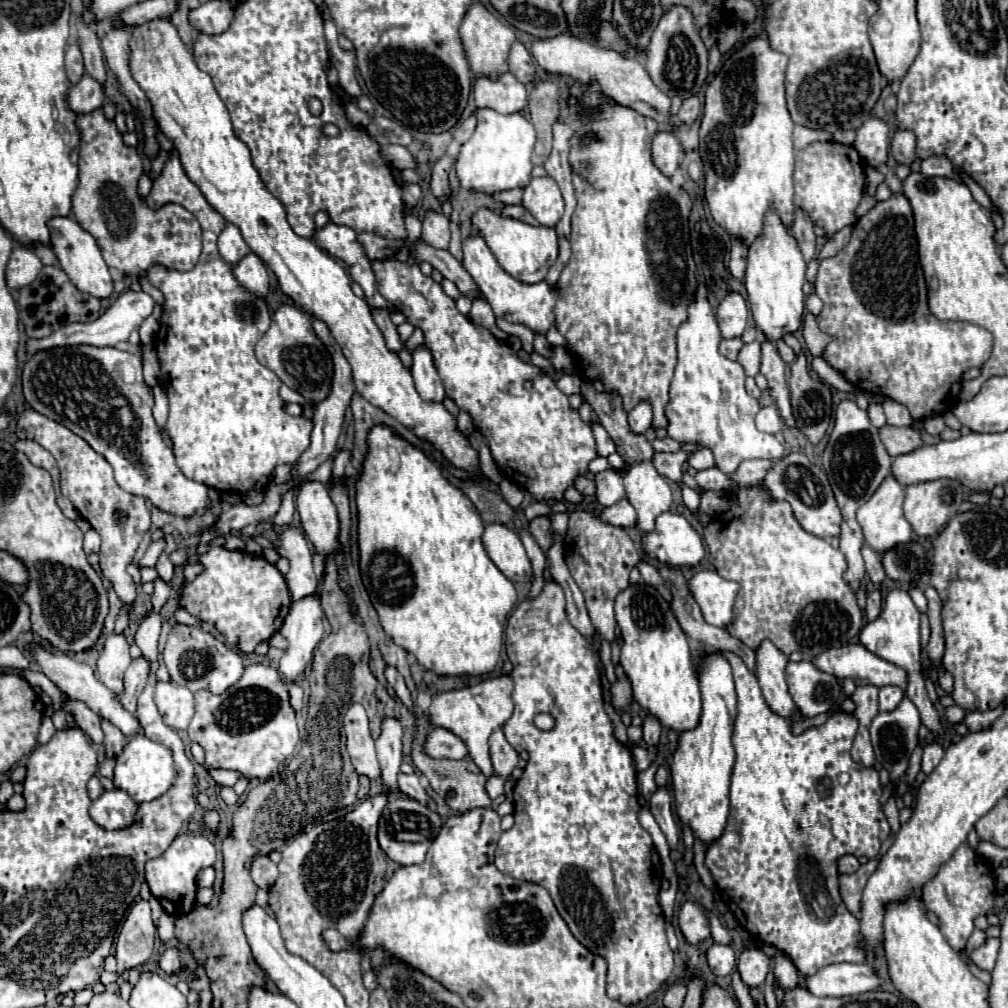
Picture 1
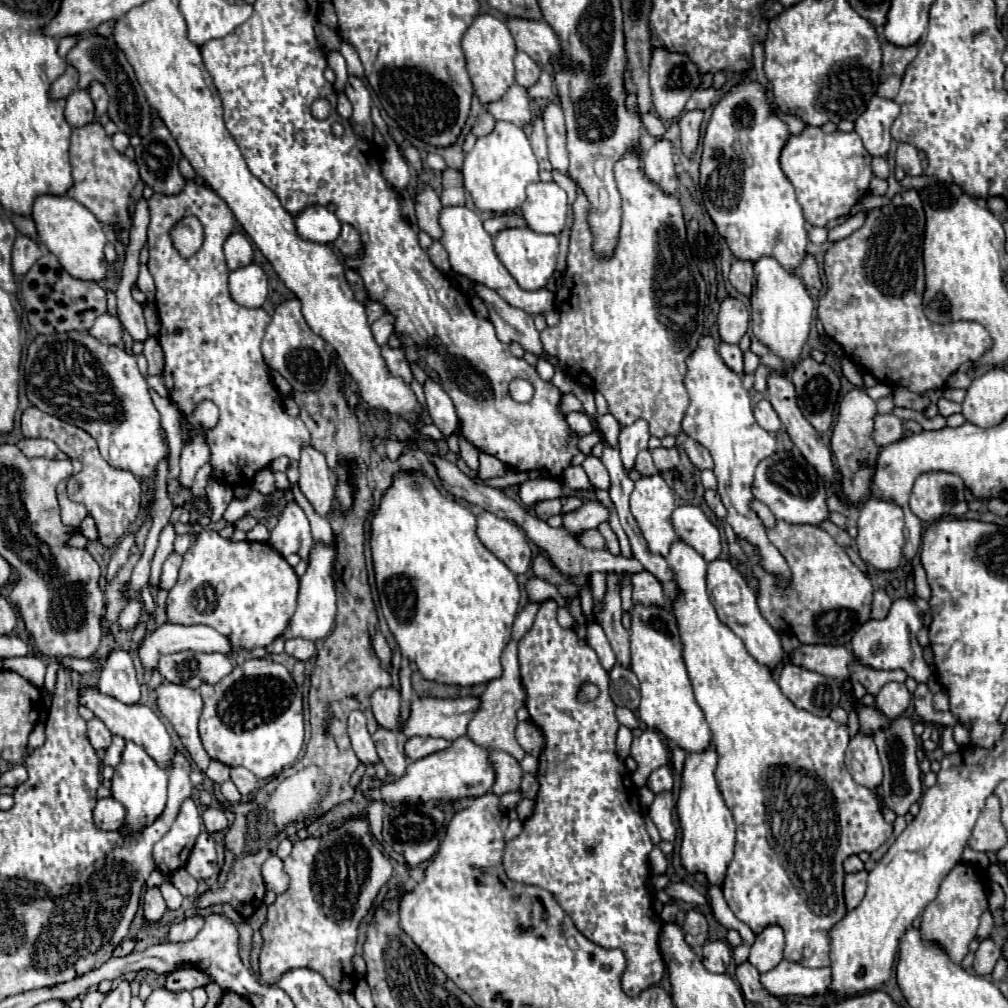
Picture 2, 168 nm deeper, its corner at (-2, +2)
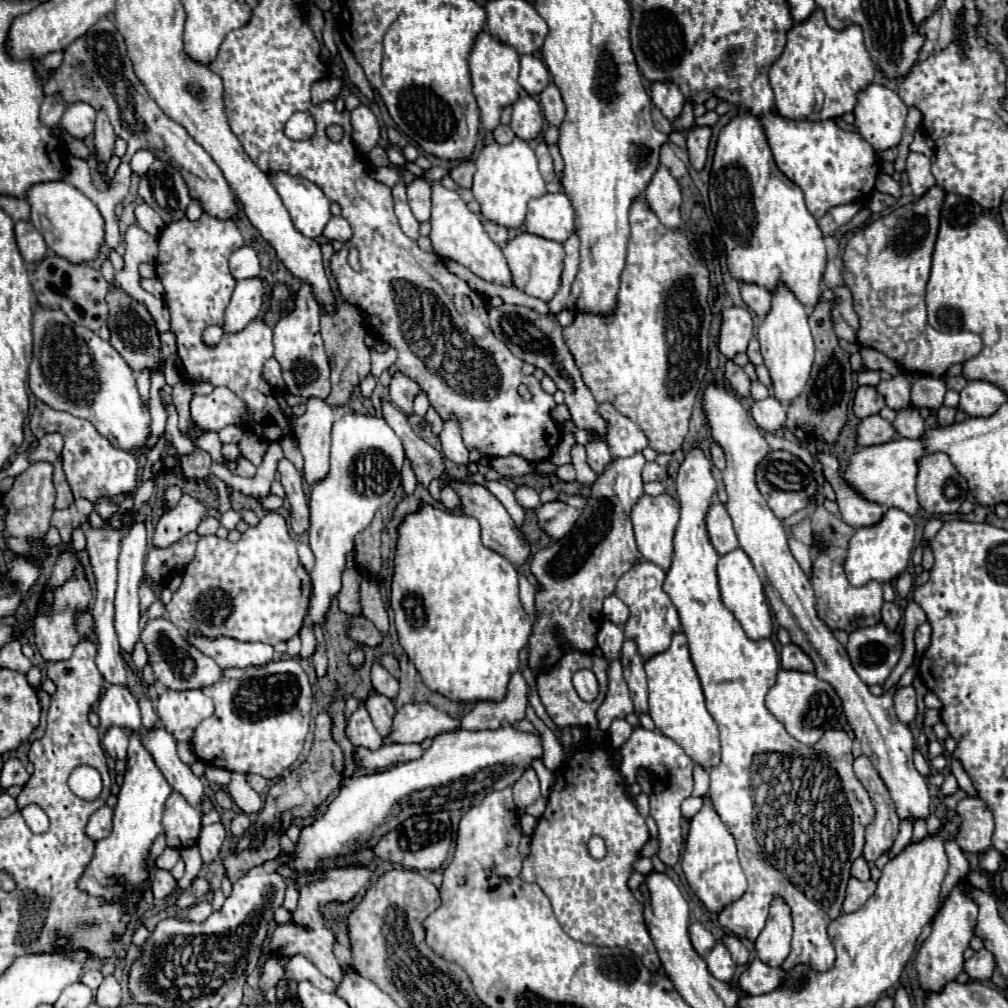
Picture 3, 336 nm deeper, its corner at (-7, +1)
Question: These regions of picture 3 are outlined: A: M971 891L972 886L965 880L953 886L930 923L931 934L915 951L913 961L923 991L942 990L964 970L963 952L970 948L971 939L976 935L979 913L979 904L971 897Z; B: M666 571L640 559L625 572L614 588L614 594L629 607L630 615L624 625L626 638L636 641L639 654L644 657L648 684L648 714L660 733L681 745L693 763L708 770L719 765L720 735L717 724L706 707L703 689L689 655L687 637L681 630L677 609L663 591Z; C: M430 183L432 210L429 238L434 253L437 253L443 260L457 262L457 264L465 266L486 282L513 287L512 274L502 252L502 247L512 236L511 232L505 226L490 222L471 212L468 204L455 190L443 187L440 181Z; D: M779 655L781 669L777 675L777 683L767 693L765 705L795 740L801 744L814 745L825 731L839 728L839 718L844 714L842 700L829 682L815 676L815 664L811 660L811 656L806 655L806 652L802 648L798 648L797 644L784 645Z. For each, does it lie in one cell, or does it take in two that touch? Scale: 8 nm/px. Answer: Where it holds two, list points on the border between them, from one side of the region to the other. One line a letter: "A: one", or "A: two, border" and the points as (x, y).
A: one
B: two, border (680, 630), (677, 630), (671, 636), (670, 643), (665, 649), (654, 653), (644, 660)
C: two, border (483, 219), (482, 225), (484, 230), (501, 247)
D: two, border (781, 668), (798, 670), (814, 673)

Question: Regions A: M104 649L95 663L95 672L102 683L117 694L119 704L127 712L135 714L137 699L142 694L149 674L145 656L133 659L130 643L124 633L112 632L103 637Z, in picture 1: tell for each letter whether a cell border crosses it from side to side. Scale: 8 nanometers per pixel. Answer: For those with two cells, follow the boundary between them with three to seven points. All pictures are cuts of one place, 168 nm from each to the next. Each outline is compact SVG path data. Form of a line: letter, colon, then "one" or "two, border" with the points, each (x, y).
A: two, border (133, 659), (123, 674), (122, 692), (117, 694)

